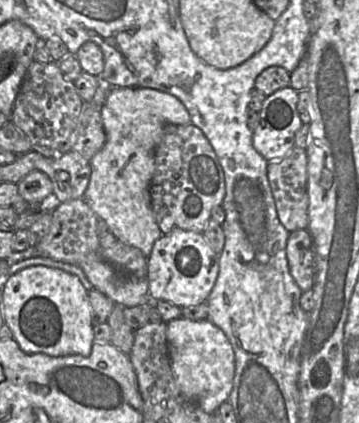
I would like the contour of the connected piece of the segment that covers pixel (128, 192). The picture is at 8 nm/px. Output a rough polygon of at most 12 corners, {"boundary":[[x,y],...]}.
{"boundary":[[112,87],[106,142],[83,199],[145,257],[162,233],[151,206],[174,96]]}

